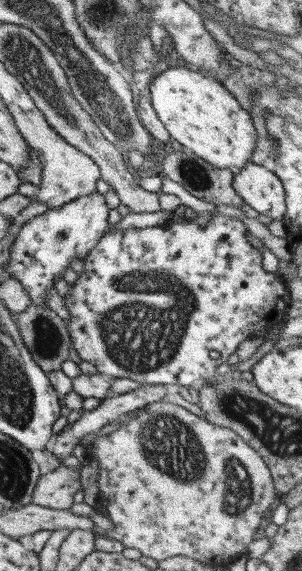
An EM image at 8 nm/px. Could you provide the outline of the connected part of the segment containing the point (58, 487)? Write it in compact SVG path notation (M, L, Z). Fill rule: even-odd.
M59 466L37 478L31 503L52 510L67 510L73 503L73 496L80 490L79 469Z

